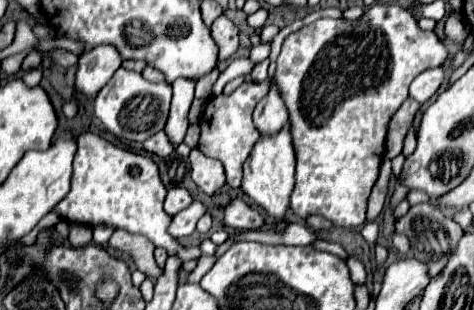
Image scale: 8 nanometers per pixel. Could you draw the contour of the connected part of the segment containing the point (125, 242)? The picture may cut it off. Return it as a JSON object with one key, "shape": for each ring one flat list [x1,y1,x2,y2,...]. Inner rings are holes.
{"shape":[[115,230,113,236,109,238,107,246,113,248,113,250,129,254,133,258,135,266,141,272,145,272,151,280,157,280,163,274,163,270,155,264,155,258,153,258,155,246,153,246,151,240,147,240,143,236,137,236,137,234,129,234,125,230]]}

